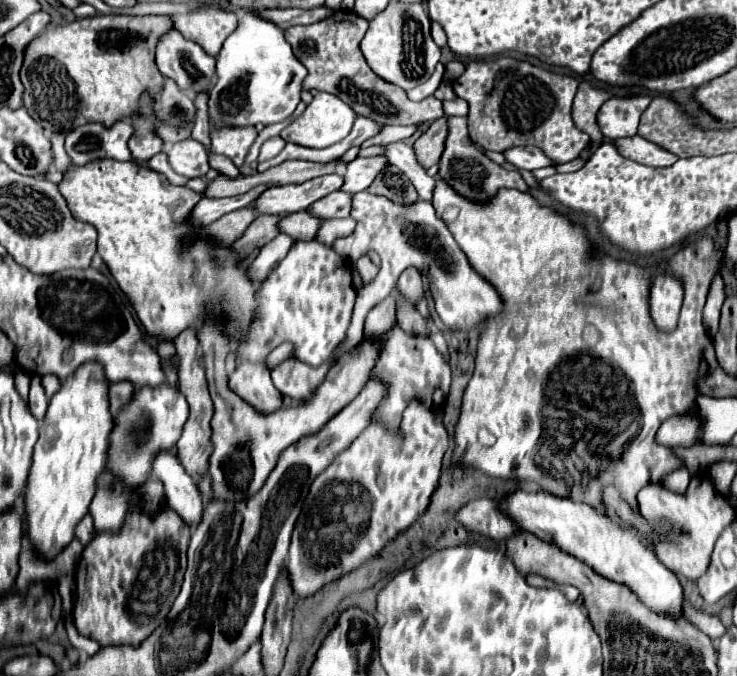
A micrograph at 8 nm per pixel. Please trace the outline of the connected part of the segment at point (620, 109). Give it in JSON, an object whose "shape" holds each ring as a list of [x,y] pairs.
{"shape":[[[650,95],[614,97],[608,99],[598,111],[598,125],[606,139],[616,141],[622,137],[634,137],[642,111],[650,105]]]}

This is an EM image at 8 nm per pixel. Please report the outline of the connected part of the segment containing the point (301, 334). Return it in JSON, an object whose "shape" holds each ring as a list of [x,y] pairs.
{"shape":[[[316,240],[296,241],[292,251],[286,255],[286,259],[280,261],[280,265],[264,279],[258,287],[258,309],[260,319],[250,325],[248,337],[244,335],[244,341],[236,347],[236,361],[252,361],[252,363],[264,363],[266,355],[276,349],[280,343],[290,341],[296,345],[296,357],[302,363],[308,363],[310,367],[320,367],[322,363],[330,361],[334,351],[340,347],[340,343],[346,337],[346,329],[350,325],[352,307],[356,299],[356,289],[352,285],[352,269],[350,265],[339,256],[331,246],[319,243]]]}

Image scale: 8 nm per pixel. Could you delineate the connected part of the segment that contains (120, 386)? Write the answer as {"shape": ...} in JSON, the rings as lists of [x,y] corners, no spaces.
{"shape":[[[128,381],[112,383],[112,385],[108,387],[108,397],[110,397],[110,413],[112,413],[114,417],[118,415],[120,407],[128,403],[128,399],[132,397],[132,391],[134,391],[134,387],[132,387],[132,383],[128,383]]]}

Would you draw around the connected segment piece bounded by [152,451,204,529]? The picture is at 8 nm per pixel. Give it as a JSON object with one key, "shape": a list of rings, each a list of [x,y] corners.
{"shape":[[[162,451],[156,455],[156,461],[152,463],[152,477],[164,483],[168,507],[172,507],[180,519],[188,523],[188,527],[198,527],[204,513],[204,503],[198,485],[184,471],[174,453]]]}

